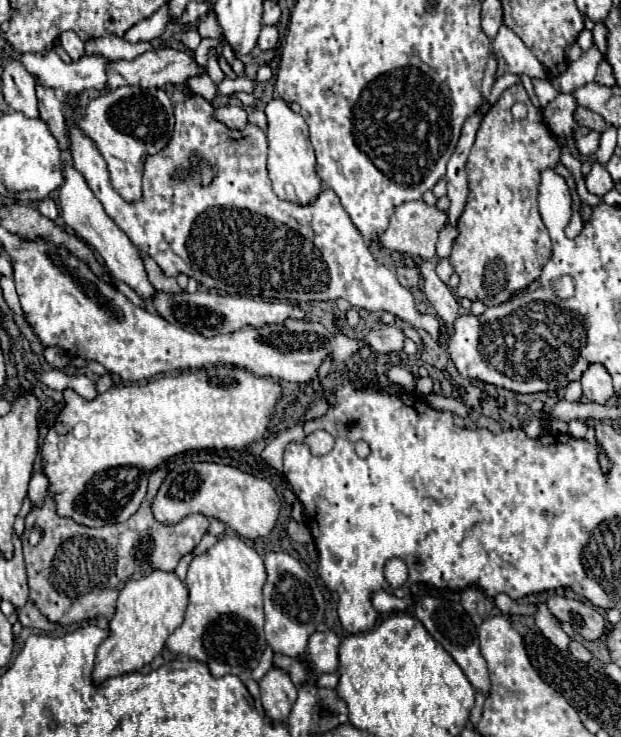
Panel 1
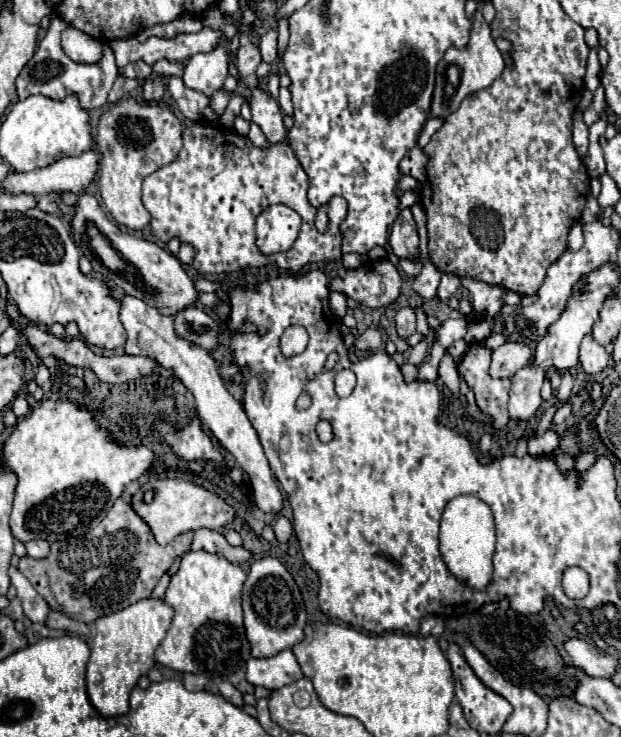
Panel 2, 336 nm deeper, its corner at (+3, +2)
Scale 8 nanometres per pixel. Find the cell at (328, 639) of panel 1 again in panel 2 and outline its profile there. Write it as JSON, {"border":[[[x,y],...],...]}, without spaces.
{"border":[[[284,649],[276,657],[268,659],[250,659],[246,669],[246,679],[252,685],[262,685],[266,689],[280,689],[302,677],[302,669],[292,649]]]}

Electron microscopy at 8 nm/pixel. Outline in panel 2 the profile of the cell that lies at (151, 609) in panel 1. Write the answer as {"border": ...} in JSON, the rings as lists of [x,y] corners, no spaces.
{"border":[[[140,599],[126,609],[110,613],[94,621],[96,635],[92,641],[92,653],[86,669],[88,699],[102,717],[116,717],[130,711],[128,695],[136,687],[140,675],[146,675],[154,665],[154,651],[164,639],[174,609],[164,599]]]}

